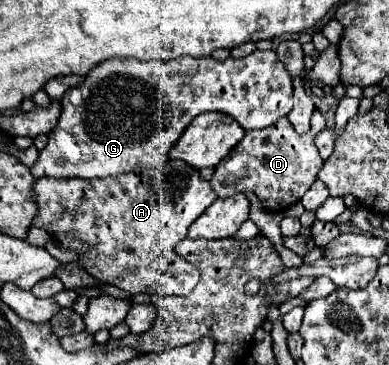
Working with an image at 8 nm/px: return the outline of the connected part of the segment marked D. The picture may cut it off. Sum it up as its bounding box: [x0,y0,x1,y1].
[209,111,325,211]

